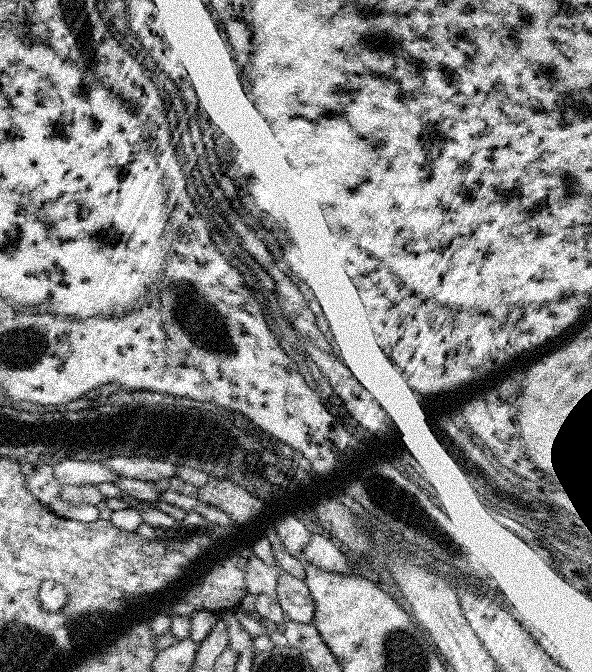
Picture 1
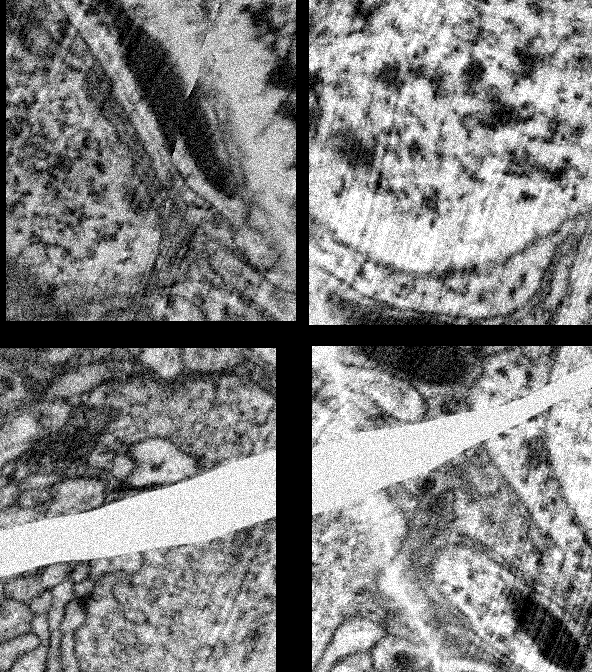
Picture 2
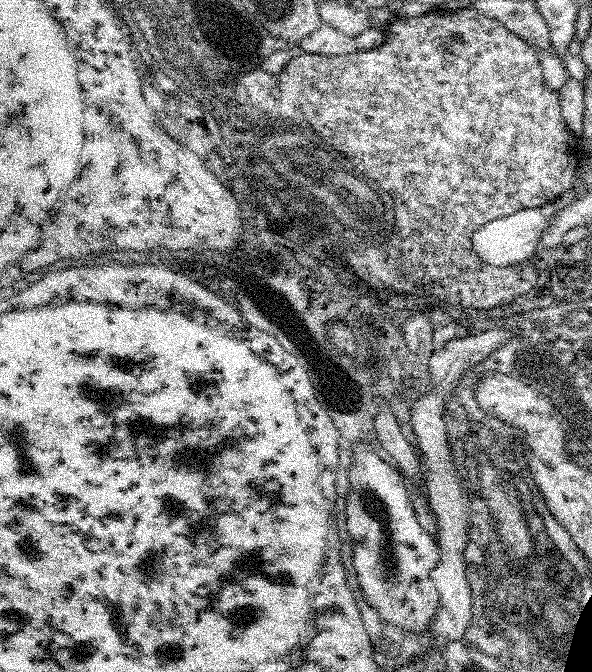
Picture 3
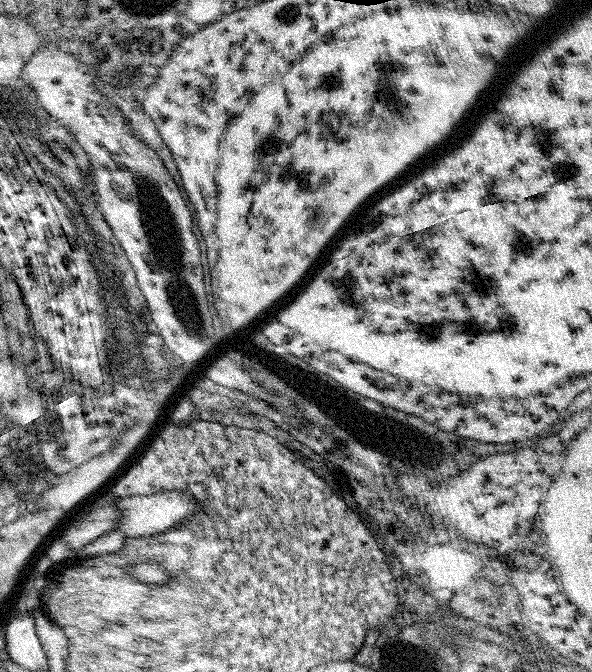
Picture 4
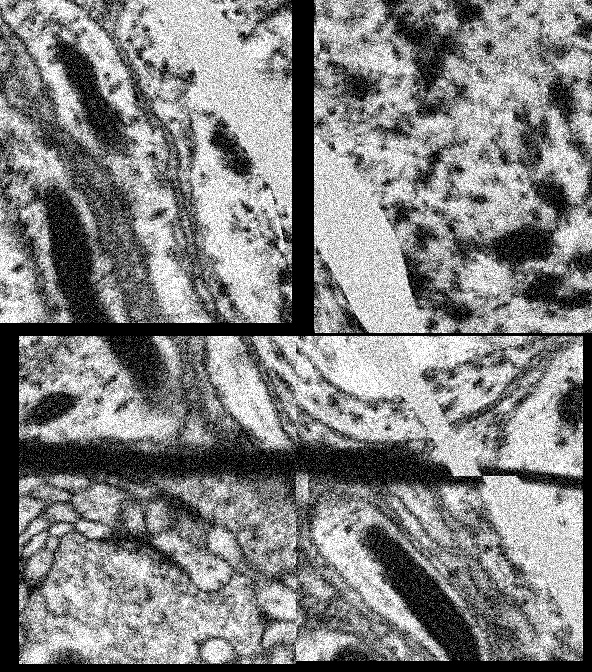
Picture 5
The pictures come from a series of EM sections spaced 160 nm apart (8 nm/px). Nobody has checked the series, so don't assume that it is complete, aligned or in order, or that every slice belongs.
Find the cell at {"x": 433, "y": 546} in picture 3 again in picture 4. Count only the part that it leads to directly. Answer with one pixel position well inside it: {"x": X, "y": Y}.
{"x": 146, "y": 216}

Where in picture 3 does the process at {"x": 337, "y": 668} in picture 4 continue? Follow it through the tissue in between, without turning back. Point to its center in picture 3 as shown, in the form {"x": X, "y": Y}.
{"x": 327, "y": 40}

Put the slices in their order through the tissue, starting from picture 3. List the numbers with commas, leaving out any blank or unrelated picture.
3, 4, 2, 5, 1

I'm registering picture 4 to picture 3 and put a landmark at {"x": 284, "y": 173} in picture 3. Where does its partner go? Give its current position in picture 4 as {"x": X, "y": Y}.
{"x": 343, "y": 540}

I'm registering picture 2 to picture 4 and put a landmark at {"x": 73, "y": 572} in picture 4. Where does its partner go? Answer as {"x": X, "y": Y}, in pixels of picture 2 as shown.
{"x": 80, "y": 604}

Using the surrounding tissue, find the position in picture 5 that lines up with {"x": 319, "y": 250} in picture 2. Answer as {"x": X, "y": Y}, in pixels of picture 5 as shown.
{"x": 295, "y": 411}

